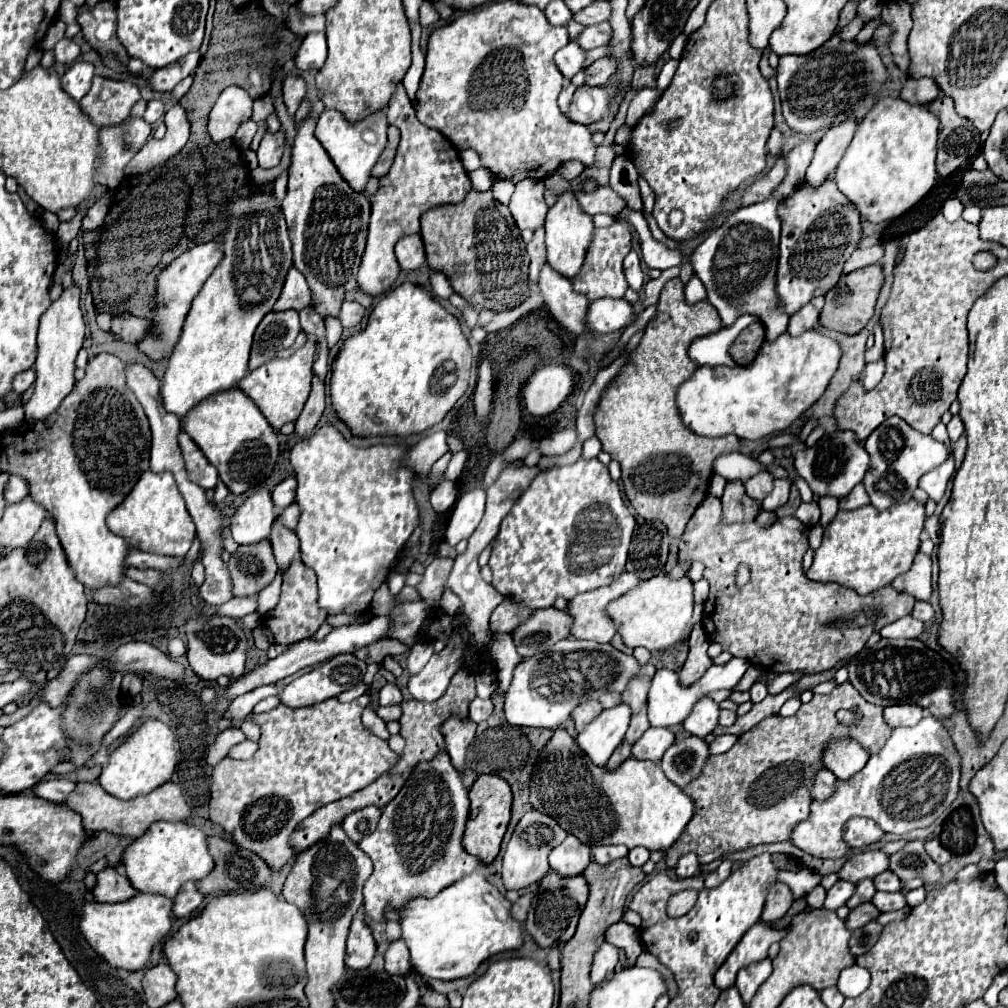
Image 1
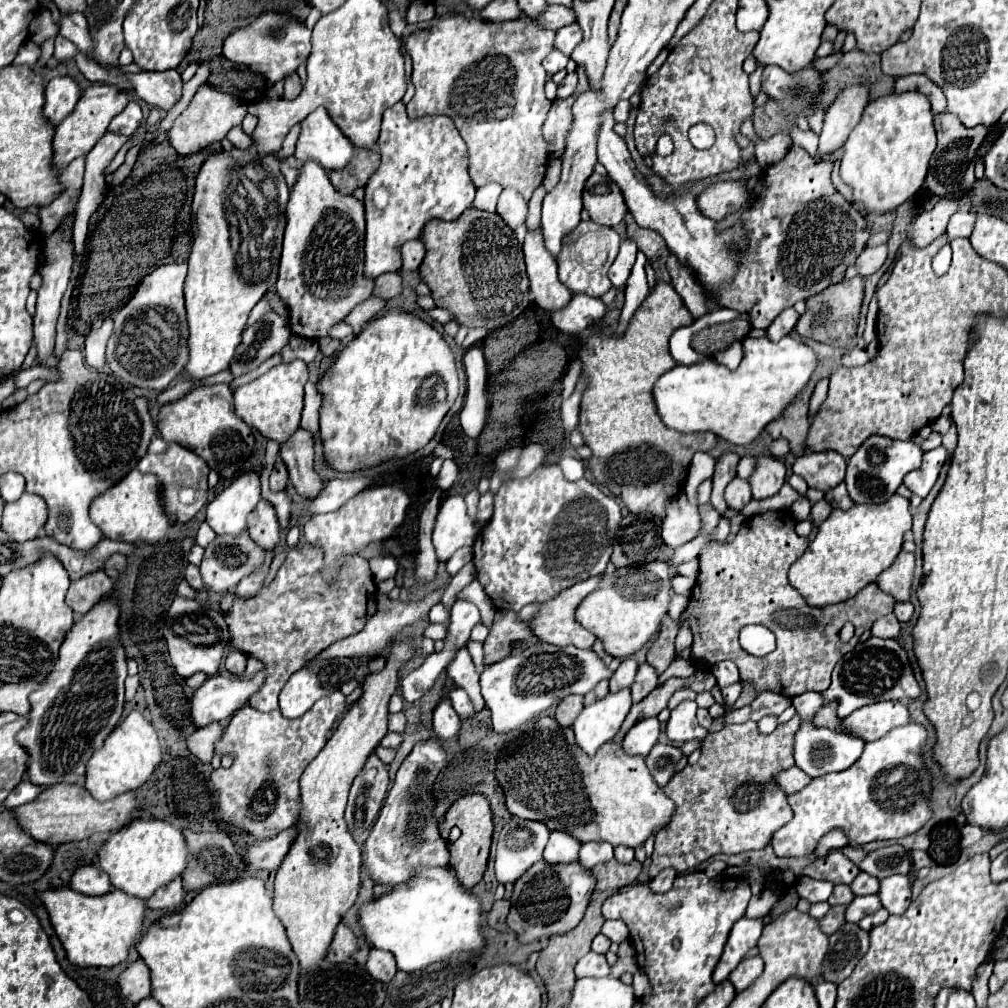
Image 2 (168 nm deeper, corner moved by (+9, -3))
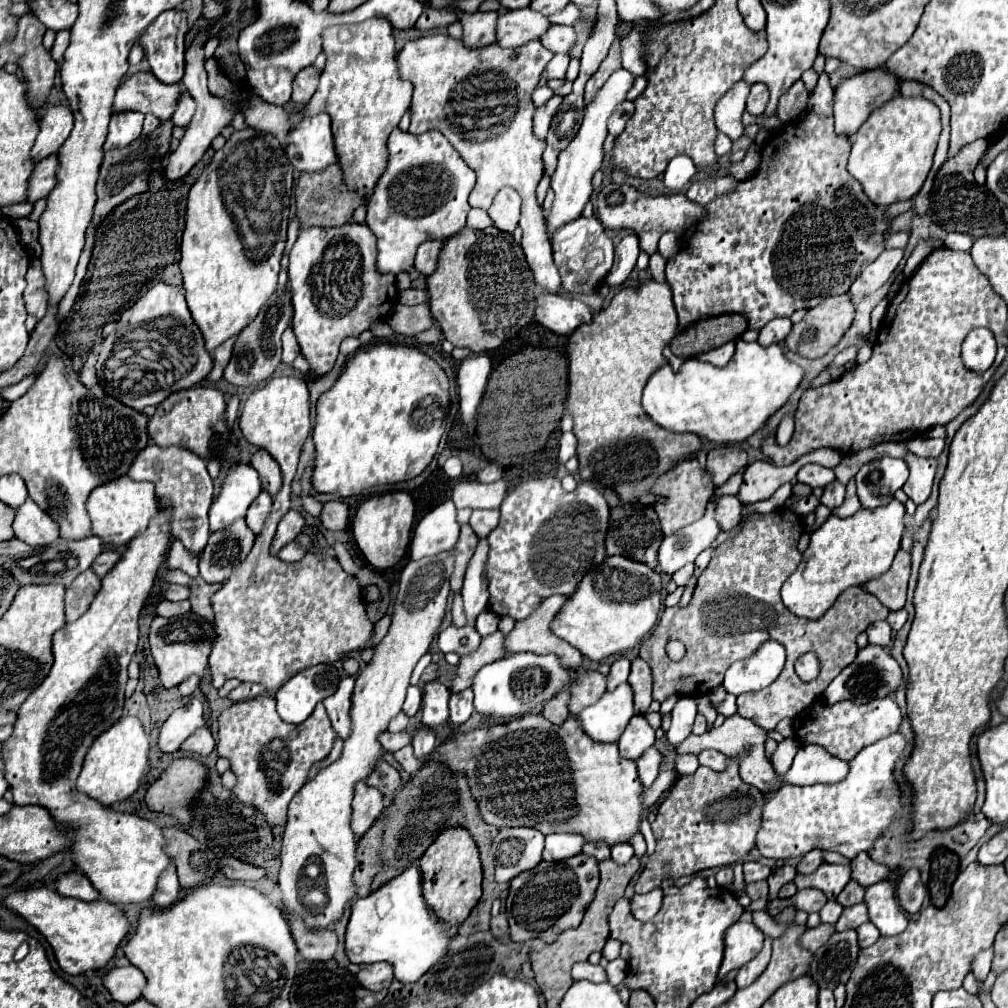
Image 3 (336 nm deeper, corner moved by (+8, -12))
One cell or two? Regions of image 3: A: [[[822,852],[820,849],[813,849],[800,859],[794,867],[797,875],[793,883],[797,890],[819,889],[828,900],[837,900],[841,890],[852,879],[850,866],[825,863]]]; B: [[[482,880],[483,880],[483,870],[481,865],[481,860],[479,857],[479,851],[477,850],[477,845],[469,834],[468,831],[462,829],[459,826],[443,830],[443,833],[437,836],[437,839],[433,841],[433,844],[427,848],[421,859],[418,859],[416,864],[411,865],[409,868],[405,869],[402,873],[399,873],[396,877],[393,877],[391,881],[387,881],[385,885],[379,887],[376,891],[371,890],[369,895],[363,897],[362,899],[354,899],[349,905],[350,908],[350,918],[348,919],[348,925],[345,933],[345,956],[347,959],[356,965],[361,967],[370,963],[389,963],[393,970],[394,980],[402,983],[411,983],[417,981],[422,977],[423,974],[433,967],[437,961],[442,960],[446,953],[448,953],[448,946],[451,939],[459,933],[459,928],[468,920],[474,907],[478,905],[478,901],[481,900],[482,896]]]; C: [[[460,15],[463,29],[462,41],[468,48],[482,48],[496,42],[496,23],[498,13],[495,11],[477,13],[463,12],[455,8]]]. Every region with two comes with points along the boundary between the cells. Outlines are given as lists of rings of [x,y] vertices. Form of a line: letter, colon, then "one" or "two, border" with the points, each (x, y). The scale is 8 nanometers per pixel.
A: two, border (823, 861), (813, 872), (797, 874)
B: two, border (417, 863), (425, 904), (436, 917), (448, 925), (454, 925), (458, 929)
C: one

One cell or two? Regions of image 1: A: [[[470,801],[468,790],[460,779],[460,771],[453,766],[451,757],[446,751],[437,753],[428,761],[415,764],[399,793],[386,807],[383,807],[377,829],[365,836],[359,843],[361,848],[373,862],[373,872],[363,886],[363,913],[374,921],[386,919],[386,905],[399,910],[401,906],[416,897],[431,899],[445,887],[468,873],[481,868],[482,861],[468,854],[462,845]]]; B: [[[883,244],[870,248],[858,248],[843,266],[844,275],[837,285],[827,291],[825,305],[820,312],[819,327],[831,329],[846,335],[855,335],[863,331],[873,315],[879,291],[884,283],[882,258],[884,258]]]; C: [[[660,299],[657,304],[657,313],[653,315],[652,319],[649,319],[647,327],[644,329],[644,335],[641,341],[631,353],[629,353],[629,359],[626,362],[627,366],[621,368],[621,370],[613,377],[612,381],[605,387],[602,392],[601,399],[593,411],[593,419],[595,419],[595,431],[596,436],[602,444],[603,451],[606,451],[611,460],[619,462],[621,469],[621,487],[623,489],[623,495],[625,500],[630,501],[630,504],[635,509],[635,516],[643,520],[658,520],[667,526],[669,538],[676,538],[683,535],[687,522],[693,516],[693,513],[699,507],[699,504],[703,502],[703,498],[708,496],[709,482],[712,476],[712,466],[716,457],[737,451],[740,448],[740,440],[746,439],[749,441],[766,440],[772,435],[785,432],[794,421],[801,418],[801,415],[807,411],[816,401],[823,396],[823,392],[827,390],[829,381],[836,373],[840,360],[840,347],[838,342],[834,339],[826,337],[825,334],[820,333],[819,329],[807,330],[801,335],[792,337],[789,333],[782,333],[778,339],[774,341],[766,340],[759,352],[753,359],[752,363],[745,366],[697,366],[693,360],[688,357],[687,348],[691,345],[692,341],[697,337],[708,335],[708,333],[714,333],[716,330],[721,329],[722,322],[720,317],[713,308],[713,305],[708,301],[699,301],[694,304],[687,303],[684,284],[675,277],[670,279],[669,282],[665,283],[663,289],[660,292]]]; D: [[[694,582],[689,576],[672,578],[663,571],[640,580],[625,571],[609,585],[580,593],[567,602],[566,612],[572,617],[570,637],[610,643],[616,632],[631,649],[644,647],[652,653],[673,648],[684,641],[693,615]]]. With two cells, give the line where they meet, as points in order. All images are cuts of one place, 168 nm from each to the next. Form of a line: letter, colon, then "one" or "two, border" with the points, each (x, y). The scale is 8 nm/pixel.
A: one
B: two, border (880, 263), (869, 264), (844, 275)
C: two, border (697, 366), (675, 390), (679, 420), (696, 434), (713, 437), (731, 433), (740, 439)
D: two, border (640, 580), (636, 585), (611, 600), (603, 608), (606, 617), (617, 631)

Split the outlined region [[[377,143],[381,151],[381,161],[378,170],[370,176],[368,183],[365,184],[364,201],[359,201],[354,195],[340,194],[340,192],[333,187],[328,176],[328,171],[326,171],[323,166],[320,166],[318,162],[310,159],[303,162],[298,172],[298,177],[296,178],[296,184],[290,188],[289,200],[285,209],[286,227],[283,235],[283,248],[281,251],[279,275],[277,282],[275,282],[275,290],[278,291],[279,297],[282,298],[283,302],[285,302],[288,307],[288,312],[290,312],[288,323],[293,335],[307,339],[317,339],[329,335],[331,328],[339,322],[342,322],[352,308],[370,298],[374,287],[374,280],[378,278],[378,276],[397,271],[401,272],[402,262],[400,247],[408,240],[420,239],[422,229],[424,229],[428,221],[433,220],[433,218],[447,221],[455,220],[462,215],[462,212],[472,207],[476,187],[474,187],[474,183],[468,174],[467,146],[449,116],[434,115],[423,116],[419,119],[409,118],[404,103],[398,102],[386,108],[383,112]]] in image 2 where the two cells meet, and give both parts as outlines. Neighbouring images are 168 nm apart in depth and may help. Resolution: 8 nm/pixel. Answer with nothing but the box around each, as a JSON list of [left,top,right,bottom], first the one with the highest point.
[[363,102,476,280],[275,159,374,339]]

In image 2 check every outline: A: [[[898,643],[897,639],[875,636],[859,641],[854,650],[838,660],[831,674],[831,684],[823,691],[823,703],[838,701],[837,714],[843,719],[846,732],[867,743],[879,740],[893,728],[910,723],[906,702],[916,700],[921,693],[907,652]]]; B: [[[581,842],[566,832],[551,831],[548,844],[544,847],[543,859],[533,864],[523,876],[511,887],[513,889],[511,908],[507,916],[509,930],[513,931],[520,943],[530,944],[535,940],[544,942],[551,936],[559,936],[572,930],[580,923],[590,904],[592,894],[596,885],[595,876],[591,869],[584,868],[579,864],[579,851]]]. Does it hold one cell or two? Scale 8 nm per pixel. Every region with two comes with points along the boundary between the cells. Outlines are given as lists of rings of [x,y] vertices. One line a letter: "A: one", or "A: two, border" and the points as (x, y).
A: two, border (905, 702), (897, 699), (874, 701), (857, 707), (843, 719)
B: two, border (542, 859), (548, 863), (578, 862)

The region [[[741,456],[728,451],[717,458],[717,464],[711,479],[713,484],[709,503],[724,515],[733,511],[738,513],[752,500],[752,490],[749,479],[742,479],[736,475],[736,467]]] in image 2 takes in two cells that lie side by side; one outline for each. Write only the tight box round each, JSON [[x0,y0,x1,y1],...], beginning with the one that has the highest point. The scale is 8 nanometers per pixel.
[[709,451,741,515],[725,476,752,513]]

